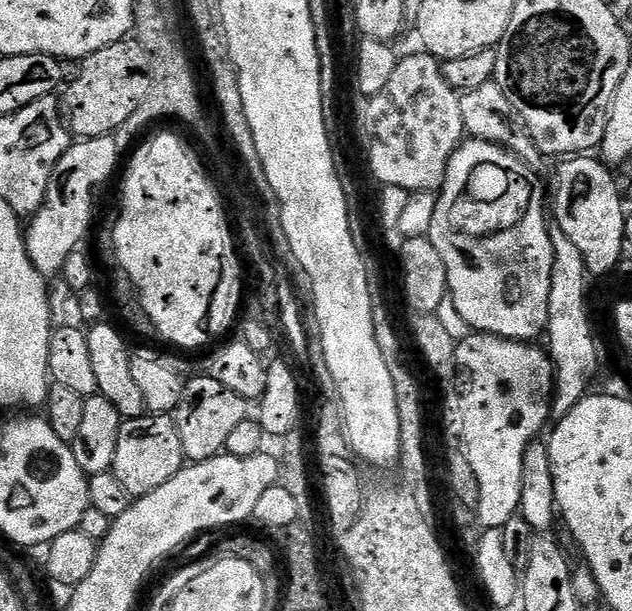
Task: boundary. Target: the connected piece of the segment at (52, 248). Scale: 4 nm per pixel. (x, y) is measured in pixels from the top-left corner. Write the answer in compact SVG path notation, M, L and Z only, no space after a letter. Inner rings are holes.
M114 135L71 142L60 157L48 181L46 196L40 210L29 220L24 231L26 252L36 269L47 277L61 276L64 263L73 251L83 246L82 238L90 231L94 219L94 190L106 183L118 167L120 152Z

